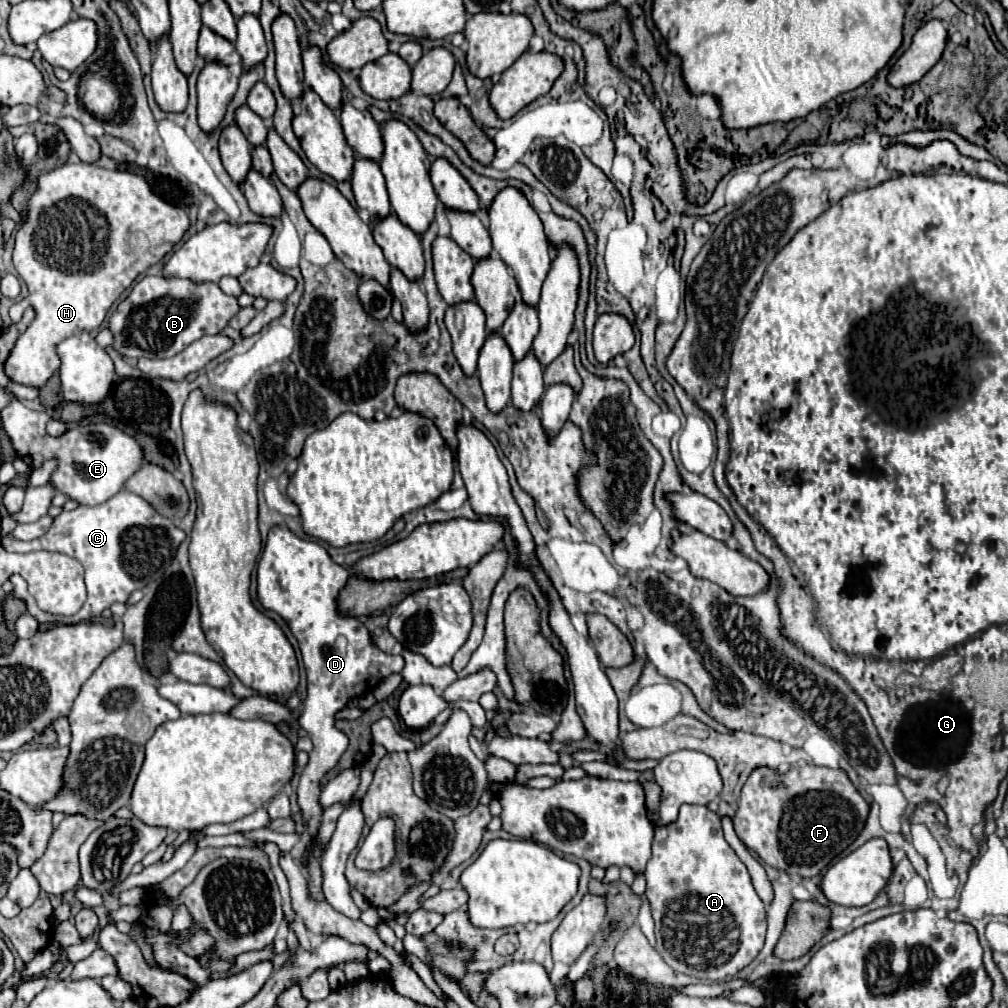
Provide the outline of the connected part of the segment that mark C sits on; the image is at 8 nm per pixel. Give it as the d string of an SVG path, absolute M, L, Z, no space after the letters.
M121 490L113 498L97 506L77 506L71 512L61 512L53 518L51 528L31 542L15 540L11 534L3 540L3 548L7 552L33 552L33 550L49 550L67 554L79 560L85 568L85 586L87 586L87 602L75 616L51 616L35 604L33 596L27 594L27 584L19 576L13 576L11 582L15 586L13 594L25 602L27 614L31 614L37 622L51 624L77 624L83 620L91 620L101 616L105 608L113 602L127 602L133 590L145 588L159 576L163 576L165 568L173 562L179 544L185 540L185 532L177 528L169 518L159 516L141 496L133 492Z

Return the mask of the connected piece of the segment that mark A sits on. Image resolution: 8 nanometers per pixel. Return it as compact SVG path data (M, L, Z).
M683 804L675 824L669 824L667 828L655 828L653 854L647 862L645 878L645 896L651 900L655 918L655 948L673 970L695 978L727 980L727 976L735 976L739 970L751 964L763 948L767 928L765 904L757 896L745 864L725 842L719 816L707 806Z

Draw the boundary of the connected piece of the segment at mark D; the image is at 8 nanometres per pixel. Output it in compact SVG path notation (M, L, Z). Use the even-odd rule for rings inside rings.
M273 526L269 530L265 550L257 564L257 598L263 608L277 612L287 622L299 642L307 670L307 698L299 724L313 740L313 750L309 752L309 764L303 768L297 794L305 822L315 828L323 812L319 808L319 780L337 764L349 744L347 736L335 728L335 714L349 700L363 696L379 680L403 668L401 656L389 656L371 644L371 636L367 636L367 628L359 620L335 612L335 596L347 584L347 578L349 570L335 564L321 544L297 538L287 526Z

